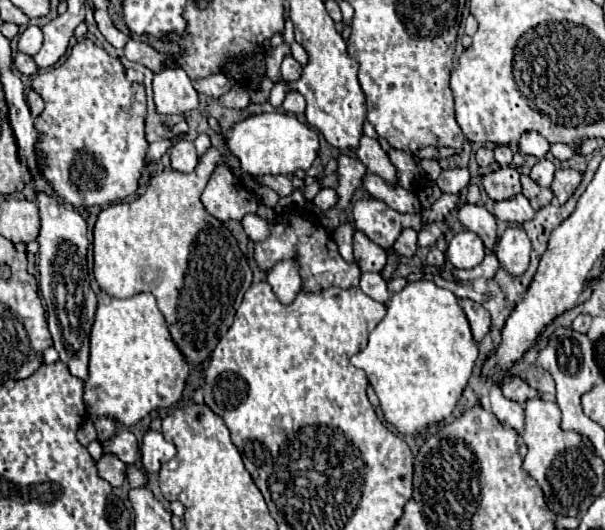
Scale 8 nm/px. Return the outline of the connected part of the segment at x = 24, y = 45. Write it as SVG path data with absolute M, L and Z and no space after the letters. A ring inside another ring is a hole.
M28 25L20 35L18 35L18 51L26 55L36 55L42 47L42 29L36 25Z

